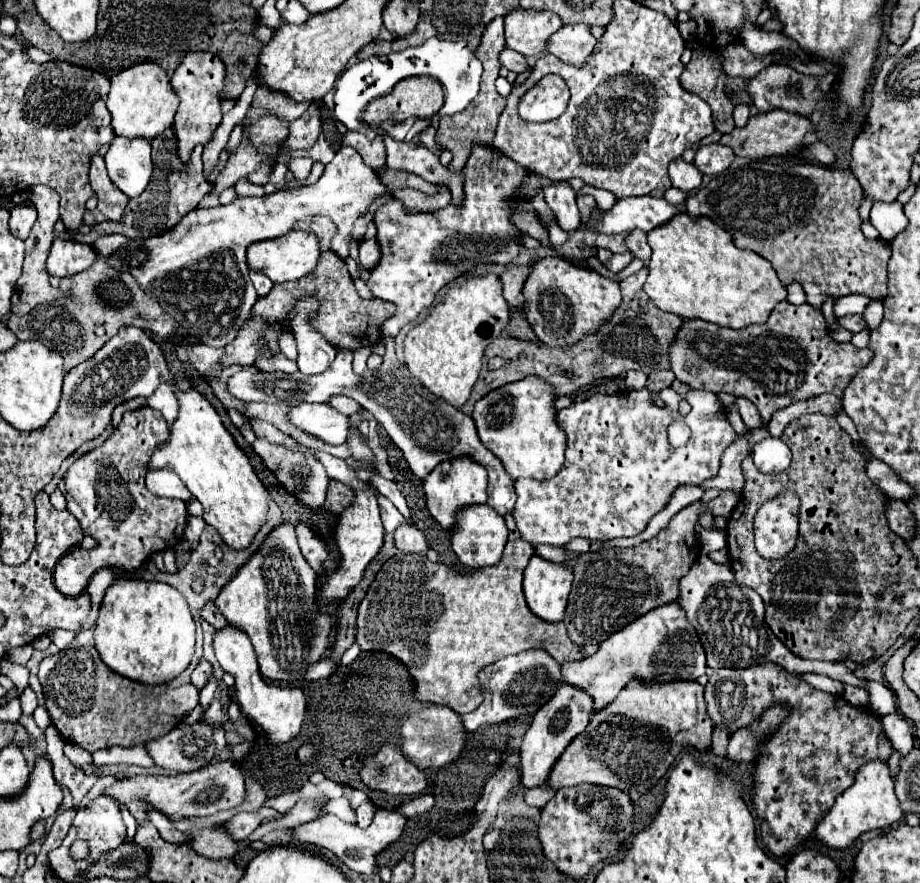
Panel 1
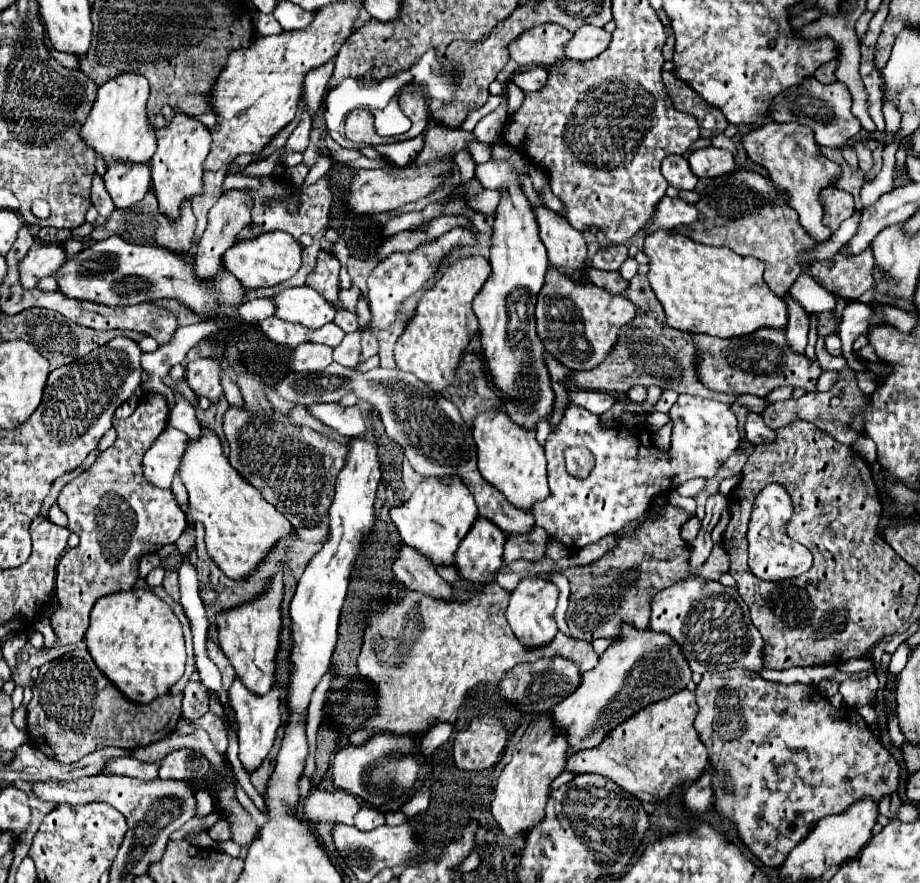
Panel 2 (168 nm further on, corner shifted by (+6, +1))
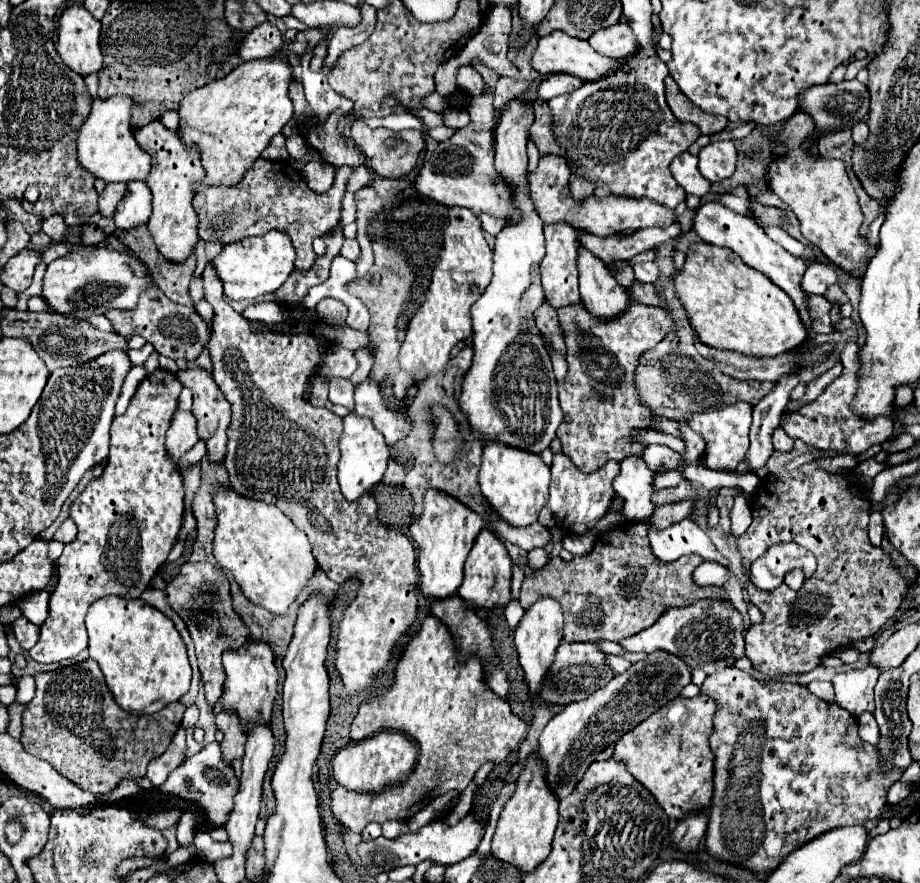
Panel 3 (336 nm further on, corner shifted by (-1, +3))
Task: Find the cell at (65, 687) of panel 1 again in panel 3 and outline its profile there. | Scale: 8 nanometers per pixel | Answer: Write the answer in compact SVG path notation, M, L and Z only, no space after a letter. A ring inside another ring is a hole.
M95 660L35 674L35 698L23 710L23 748L49 762L61 776L93 794L113 792L121 780L145 778L147 764L161 756L181 724L185 706L173 702L153 716L133 716L117 706Z

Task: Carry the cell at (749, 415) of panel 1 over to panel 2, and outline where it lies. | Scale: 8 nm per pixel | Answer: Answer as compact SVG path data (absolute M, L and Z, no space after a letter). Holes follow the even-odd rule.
M750 412L746 416L746 428L744 430L746 430L746 438L750 442L754 442L754 444L764 444L764 442L774 440L774 432L766 428L766 424L764 424L764 420L762 420L760 414Z

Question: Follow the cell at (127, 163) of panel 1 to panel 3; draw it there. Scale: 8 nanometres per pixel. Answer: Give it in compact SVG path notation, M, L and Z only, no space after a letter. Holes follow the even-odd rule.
M145 182L127 184L127 196L121 198L113 214L115 228L121 232L135 230L141 224L147 224L151 216L151 196Z

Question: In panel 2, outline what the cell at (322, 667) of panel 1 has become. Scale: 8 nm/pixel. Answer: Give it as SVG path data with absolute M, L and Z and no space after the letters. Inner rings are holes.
M236 676L230 690L228 690L228 702L230 708L234 712L236 724L238 724L238 742L240 742L240 762L244 764L244 768L248 772L256 770L260 766L260 762L268 756L274 740L276 740L276 732L282 724L282 696L280 692L284 692L284 686L280 688L278 684L270 688L268 694L258 696L254 692L250 692L242 680Z

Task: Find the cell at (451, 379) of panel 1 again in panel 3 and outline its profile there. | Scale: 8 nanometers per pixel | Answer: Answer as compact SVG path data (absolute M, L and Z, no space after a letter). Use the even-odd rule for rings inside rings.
M449 208L447 224L443 228L443 250L431 274L431 284L423 304L409 320L405 340L399 350L401 368L415 380L423 380L445 370L451 348L469 338L471 330L471 306L481 296L491 280L493 252L487 246L481 230L481 222L467 208Z

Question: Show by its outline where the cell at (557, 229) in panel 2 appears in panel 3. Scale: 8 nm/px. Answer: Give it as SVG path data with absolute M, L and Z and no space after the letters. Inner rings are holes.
M577 248L577 268L579 268L579 290L587 312L603 322L609 322L631 304L625 288L609 274L601 260L589 256L585 248Z

